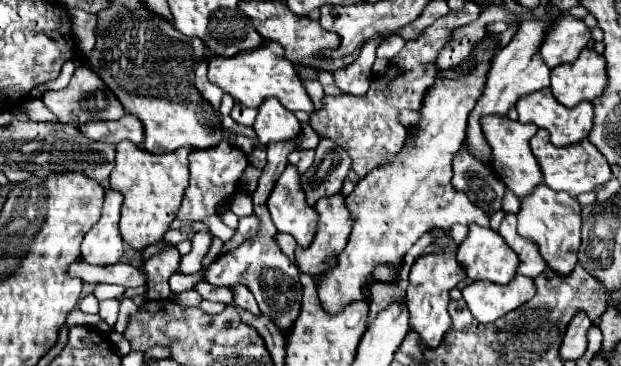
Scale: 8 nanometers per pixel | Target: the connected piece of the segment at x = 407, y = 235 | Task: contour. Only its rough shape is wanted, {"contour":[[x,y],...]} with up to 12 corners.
{"contour":[[498,40],[426,90],[396,160],[346,198],[354,218],[322,274],[324,310],[362,300],[432,228],[490,226],[452,160]]}

